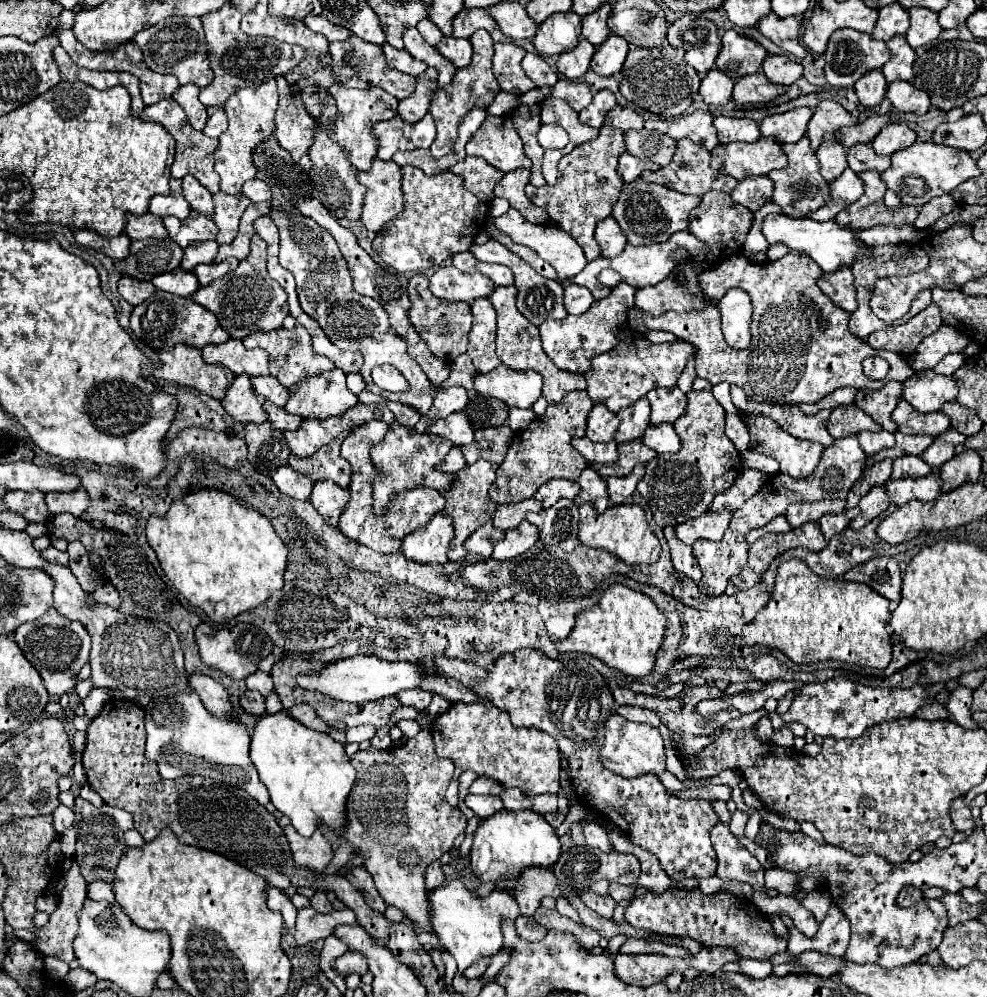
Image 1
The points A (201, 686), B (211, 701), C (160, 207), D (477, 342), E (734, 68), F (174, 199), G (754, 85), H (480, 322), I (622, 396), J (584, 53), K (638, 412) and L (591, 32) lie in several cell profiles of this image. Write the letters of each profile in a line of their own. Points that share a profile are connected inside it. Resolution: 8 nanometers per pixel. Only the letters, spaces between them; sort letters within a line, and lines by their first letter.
A B
C F
D H
E
G
I
J
K
L

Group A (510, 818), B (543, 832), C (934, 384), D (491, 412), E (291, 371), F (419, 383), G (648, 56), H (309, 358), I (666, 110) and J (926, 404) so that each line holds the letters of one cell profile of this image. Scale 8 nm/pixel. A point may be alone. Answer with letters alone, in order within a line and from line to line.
A B
C J
D
E H
F
G I

